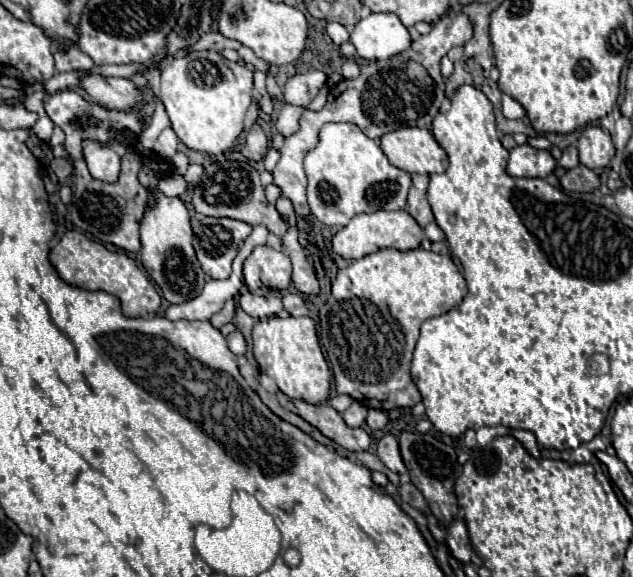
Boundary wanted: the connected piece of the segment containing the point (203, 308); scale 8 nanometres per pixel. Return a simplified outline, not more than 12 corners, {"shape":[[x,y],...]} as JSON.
{"shape":[[209,281],[203,293],[169,305],[165,317],[209,319],[237,293],[237,281]]}

